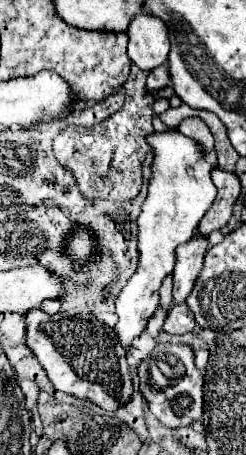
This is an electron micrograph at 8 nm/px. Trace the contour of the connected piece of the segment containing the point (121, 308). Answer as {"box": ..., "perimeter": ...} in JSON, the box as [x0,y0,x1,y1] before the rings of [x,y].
{"box":[115,132,217,350],"perimeter":[[[153,132],[147,136],[147,144],[153,150],[149,192],[143,202],[143,210],[137,218],[137,252],[139,262],[135,274],[127,280],[119,292],[115,306],[119,322],[115,332],[125,350],[145,330],[147,320],[159,306],[159,286],[175,266],[175,248],[191,240],[197,232],[197,224],[215,200],[217,188],[211,182],[211,170],[217,166],[215,150],[207,152],[199,142],[183,136],[181,132]]]}

